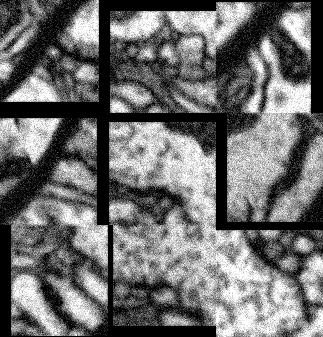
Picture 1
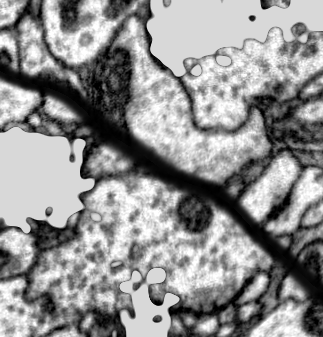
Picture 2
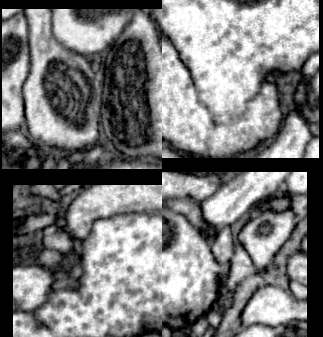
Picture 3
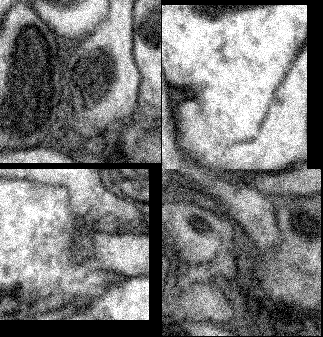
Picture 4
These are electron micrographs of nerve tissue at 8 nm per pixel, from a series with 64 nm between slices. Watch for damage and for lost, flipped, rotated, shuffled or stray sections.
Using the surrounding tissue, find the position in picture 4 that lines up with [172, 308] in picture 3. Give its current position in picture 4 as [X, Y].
[292, 304]

